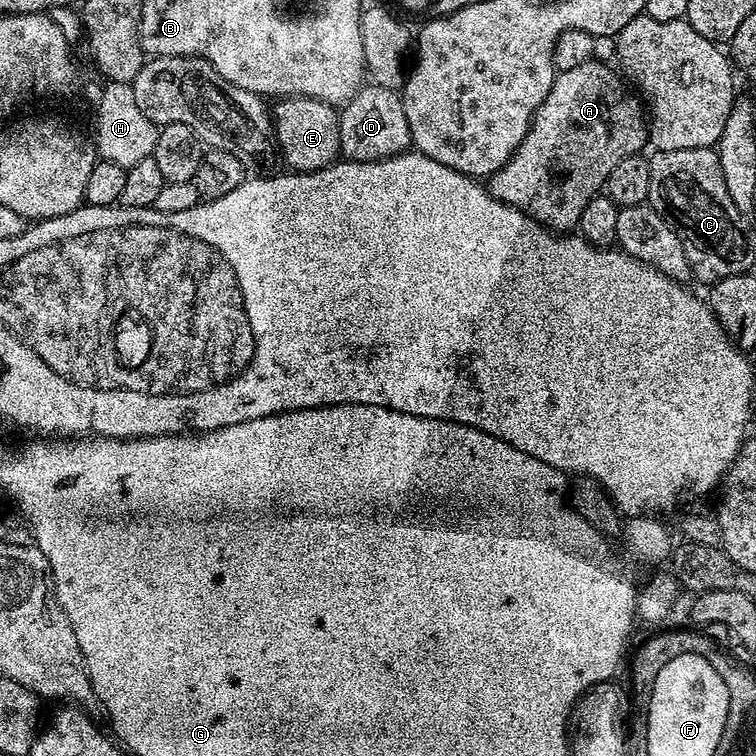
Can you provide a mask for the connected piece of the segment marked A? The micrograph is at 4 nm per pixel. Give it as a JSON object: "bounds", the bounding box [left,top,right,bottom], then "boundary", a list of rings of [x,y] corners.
{"bounds":[490,58,650,229],"boundary":[[[593,58],[574,70],[557,71],[550,94],[546,94],[542,106],[538,106],[526,138],[522,138],[518,150],[514,150],[514,154],[490,178],[493,196],[500,197],[519,212],[525,212],[545,228],[575,229],[582,218],[582,210],[607,185],[610,170],[614,170],[622,158],[643,153],[644,144],[646,148],[649,143],[650,128],[641,101],[624,89],[623,82],[608,67],[605,61]]]}

